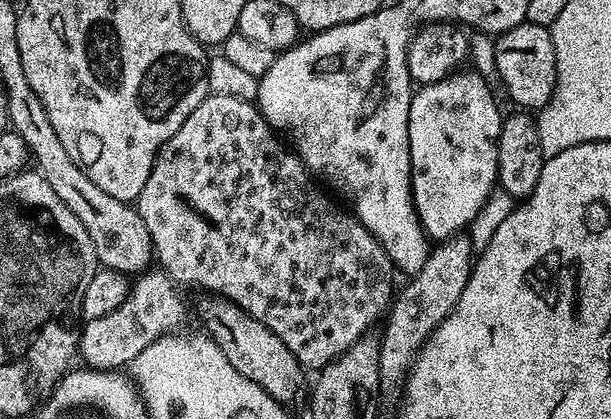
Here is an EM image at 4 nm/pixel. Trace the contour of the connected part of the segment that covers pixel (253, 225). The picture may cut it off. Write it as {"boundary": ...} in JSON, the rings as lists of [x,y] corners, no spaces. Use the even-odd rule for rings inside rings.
{"boundary":[[[214,93],[207,95],[200,103],[200,107],[196,107],[196,111],[192,111],[192,115],[184,119],[184,127],[180,127],[180,131],[176,131],[176,135],[172,135],[172,139],[164,143],[148,175],[148,183],[144,183],[144,191],[140,191],[136,202],[138,214],[146,221],[150,236],[154,238],[154,253],[158,255],[162,253],[162,265],[171,278],[139,276],[136,284],[124,299],[124,303],[120,303],[120,307],[116,307],[112,315],[104,315],[100,319],[85,322],[81,326],[80,336],[76,341],[77,352],[86,360],[83,362],[92,369],[118,371],[133,363],[136,355],[144,351],[144,347],[148,347],[161,337],[179,332],[183,328],[182,320],[186,317],[186,301],[182,298],[178,285],[199,285],[200,288],[206,289],[202,291],[209,291],[211,294],[234,301],[244,312],[260,319],[264,327],[271,329],[282,340],[284,347],[288,347],[288,351],[296,355],[302,368],[307,371],[321,371],[326,365],[333,363],[337,357],[344,355],[348,347],[355,345],[361,337],[367,336],[373,330],[370,328],[378,320],[381,322],[384,314],[390,309],[392,294],[396,289],[393,285],[396,270],[390,256],[384,251],[384,247],[358,222],[353,212],[343,208],[333,196],[325,197],[318,190],[317,184],[319,185],[319,182],[298,158],[293,148],[266,122],[254,101],[245,101],[242,98],[234,98],[232,95]]]}

